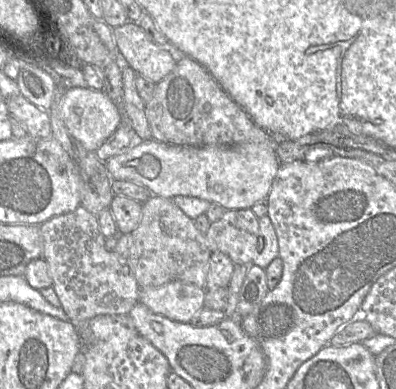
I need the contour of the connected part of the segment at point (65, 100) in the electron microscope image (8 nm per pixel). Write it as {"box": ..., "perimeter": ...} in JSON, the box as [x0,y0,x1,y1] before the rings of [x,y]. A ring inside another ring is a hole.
{"box":[62,87,124,152],"perimeter":[[[73,87],[62,97],[62,120],[68,132],[88,151],[95,152],[124,122],[123,113],[102,90]]]}

